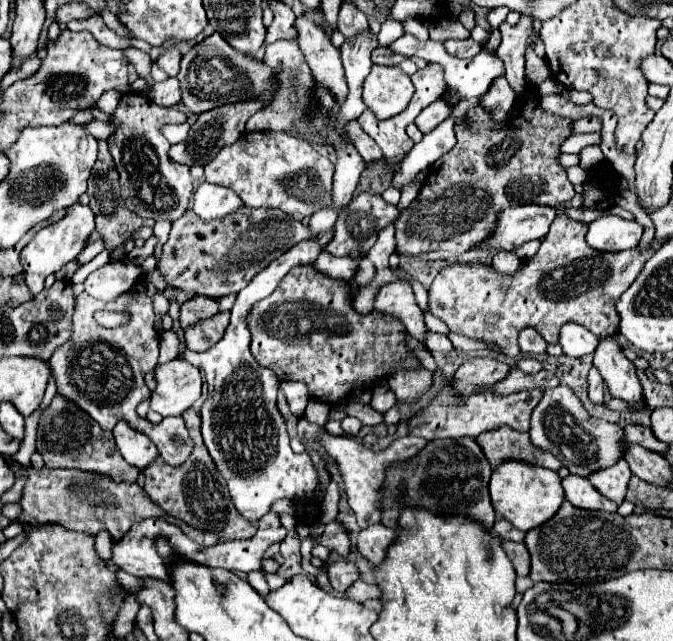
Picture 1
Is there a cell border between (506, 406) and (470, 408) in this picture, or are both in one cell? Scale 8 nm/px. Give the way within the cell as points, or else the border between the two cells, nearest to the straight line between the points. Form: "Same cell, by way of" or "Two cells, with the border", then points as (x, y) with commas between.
Same cell, by way of (488, 405)

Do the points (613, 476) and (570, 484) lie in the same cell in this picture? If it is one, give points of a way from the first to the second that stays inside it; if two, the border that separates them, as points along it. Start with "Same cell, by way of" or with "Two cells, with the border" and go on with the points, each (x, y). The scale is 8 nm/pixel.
Two cells, with the border (588, 478), (588, 481), (602, 495), (604, 495), (605, 498), (610, 499), (610, 501), (613, 501), (614, 503), (616, 503), (616, 505), (619, 506)

